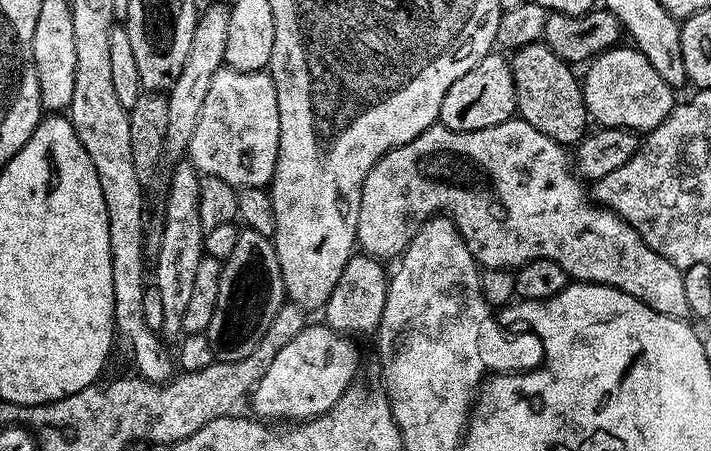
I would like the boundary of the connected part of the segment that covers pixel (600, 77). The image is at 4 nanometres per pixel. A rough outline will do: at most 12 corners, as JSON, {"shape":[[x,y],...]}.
{"shape":[[635,46],[599,53],[582,76],[597,125],[647,134],[674,89]]}

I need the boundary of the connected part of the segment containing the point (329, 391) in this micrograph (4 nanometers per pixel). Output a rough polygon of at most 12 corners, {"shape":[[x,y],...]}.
{"shape":[[326,323],[306,324],[250,394],[262,420],[330,411],[360,352]]}

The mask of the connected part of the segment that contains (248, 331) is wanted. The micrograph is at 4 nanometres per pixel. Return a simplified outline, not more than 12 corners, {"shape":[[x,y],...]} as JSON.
{"shape":[[245,227],[214,284],[217,361],[246,358],[286,303],[276,247]]}

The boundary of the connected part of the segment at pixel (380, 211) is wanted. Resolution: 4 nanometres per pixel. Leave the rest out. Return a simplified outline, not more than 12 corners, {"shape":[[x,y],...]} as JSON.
{"shape":[[524,119],[437,122],[366,174],[357,245],[452,217],[476,263],[552,259],[687,317],[683,271]]}

